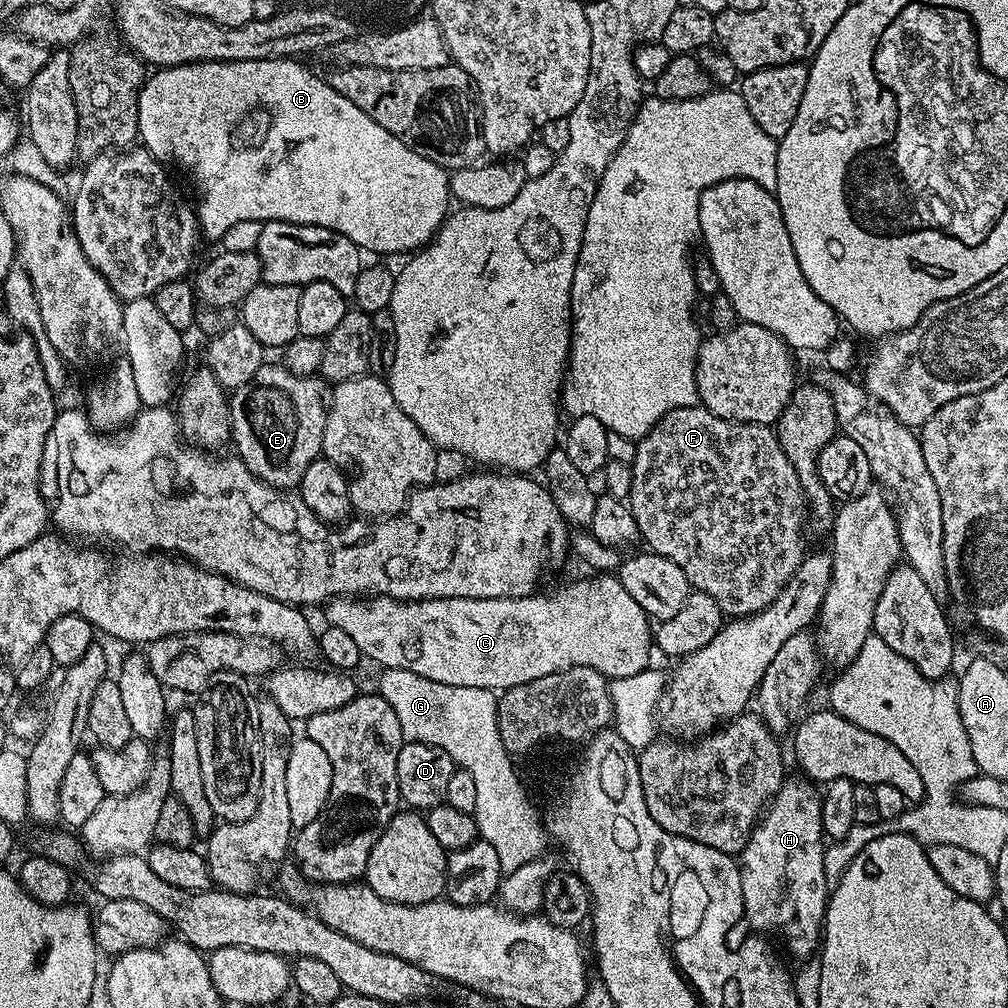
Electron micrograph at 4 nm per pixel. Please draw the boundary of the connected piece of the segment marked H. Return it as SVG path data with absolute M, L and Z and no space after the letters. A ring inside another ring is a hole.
M785 779L738 853L738 863L744 899L743 923L748 923L753 933L768 938L777 936L790 955L804 962L815 957L822 944L830 882L824 874L826 837L818 788L810 779L799 779Z

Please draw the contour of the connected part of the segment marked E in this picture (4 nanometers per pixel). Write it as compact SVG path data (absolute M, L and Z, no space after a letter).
M265 362L250 383L231 393L235 455L270 487L295 489L306 474L306 466L321 455L328 417L324 387L325 381L316 376L295 376L283 363Z

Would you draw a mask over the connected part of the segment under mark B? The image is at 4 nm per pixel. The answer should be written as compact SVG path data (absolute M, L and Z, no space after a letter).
M281 58L278 60L255 60L254 62L222 62L221 60L202 60L198 64L177 64L174 68L160 68L159 70L147 77L144 81L144 87L140 89L140 97L138 98L138 126L136 127L138 133L138 140L143 147L147 148L155 160L161 162L169 162L173 160L176 164L181 164L186 171L192 175L192 180L196 183L196 192L200 195L200 201L195 201L194 207L196 210L196 217L200 219L200 231L203 239L220 240L227 234L231 228L236 228L239 224L248 224L251 220L255 222L267 222L269 220L281 220L282 222L290 222L291 224L309 224L310 226L322 226L326 230L334 230L338 234L342 234L346 238L350 238L350 242L354 242L356 247L368 252L385 252L386 255L392 256L395 252L408 252L404 254L412 254L421 246L427 245L429 241L435 237L440 230L440 225L444 223L446 217L449 215L450 203L449 193L449 173L441 168L439 164L433 162L430 158L426 158L422 154L415 152L410 146L406 146L406 142L402 142L398 138L394 138L394 134L390 134L390 130L382 130L382 126L378 126L378 122L374 122L374 118L370 118L370 114L366 114L366 110L358 110L358 106L354 106L354 102L350 102L350 98L342 98L342 94L338 94L338 90L334 90L334 86L328 84L327 79L322 75L315 76L306 65L300 64L299 59L296 58Z

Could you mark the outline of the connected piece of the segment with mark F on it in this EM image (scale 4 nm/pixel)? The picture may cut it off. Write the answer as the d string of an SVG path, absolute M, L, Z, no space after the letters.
M693 406L670 410L641 440L635 443L636 453L630 465L634 482L630 485L630 494L626 503L634 514L634 522L638 522L643 543L648 543L645 545L660 556L670 558L670 562L678 562L678 566L682 566L686 574L689 585L695 591L710 594L710 598L714 598L714 602L718 602L718 606L724 611L725 617L752 616L756 612L766 610L766 606L770 606L774 598L782 594L782 586L790 582L790 578L798 570L798 566L806 555L804 540L800 537L804 524L806 528L804 491L798 482L798 474L794 474L794 466L790 466L790 458L786 458L775 431L767 424L751 424L718 418L708 408Z

